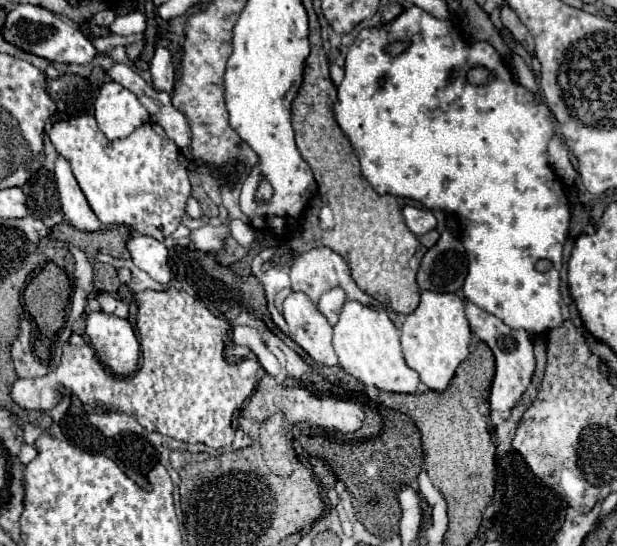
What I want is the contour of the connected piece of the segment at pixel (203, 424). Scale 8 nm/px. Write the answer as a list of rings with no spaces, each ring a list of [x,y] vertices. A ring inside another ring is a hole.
[[[164,290],[164,292],[140,292],[134,294],[138,302],[138,330],[140,330],[140,352],[142,364],[134,372],[134,376],[114,376],[108,372],[96,358],[94,350],[82,340],[82,336],[72,334],[64,346],[60,366],[42,378],[18,378],[12,384],[10,396],[24,410],[50,410],[58,404],[64,394],[76,394],[84,404],[96,408],[104,408],[108,412],[126,412],[132,414],[146,430],[154,430],[166,434],[170,438],[182,442],[204,442],[212,448],[226,448],[234,440],[232,414],[240,410],[240,406],[252,396],[258,384],[260,364],[256,358],[244,358],[240,362],[228,362],[224,356],[226,338],[228,338],[228,322],[224,316],[214,316],[200,300],[188,296],[180,290]]]

